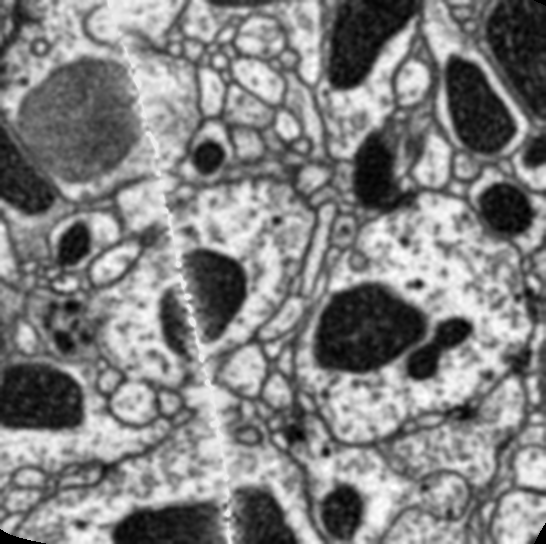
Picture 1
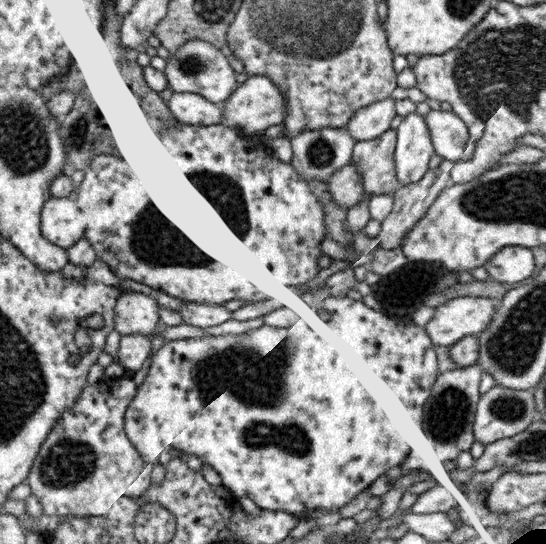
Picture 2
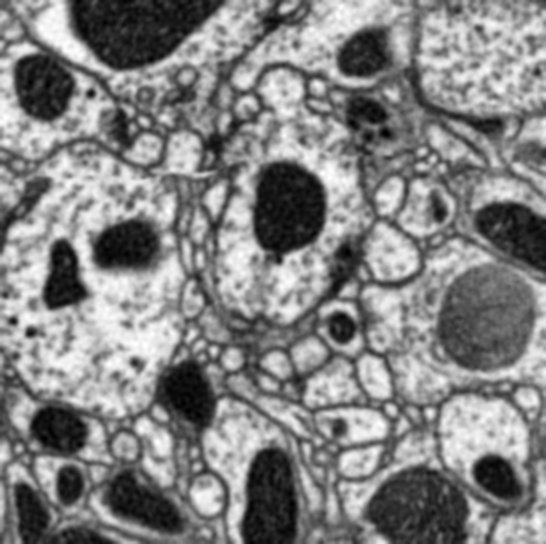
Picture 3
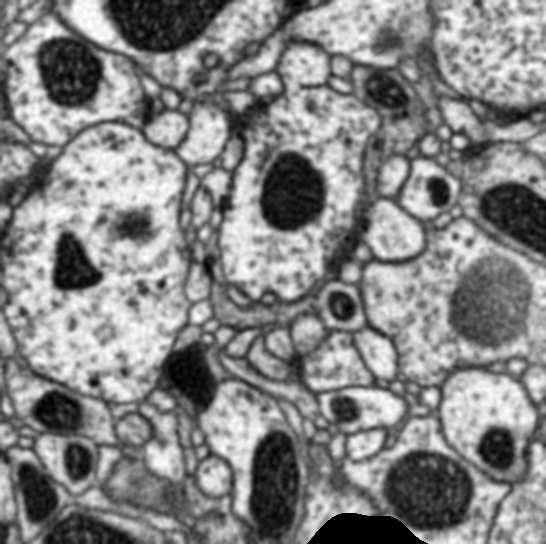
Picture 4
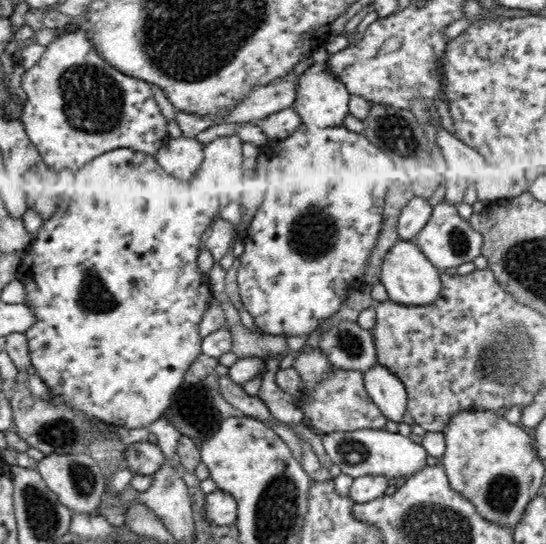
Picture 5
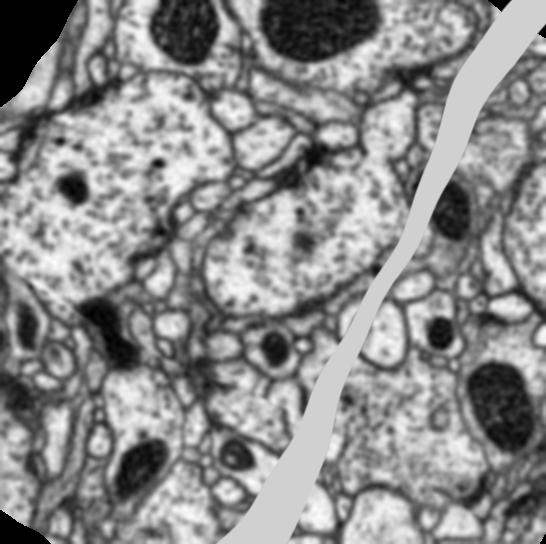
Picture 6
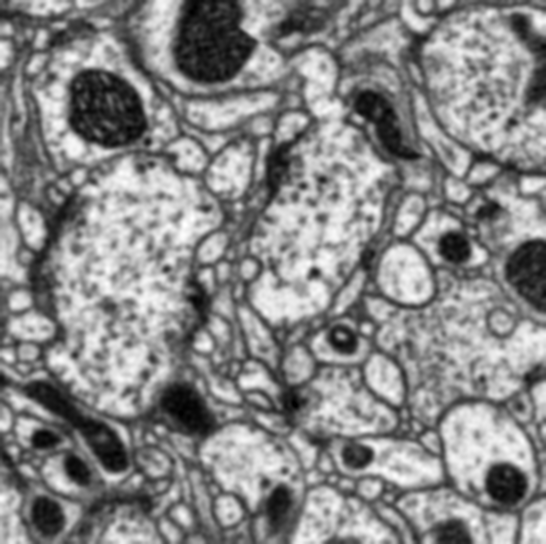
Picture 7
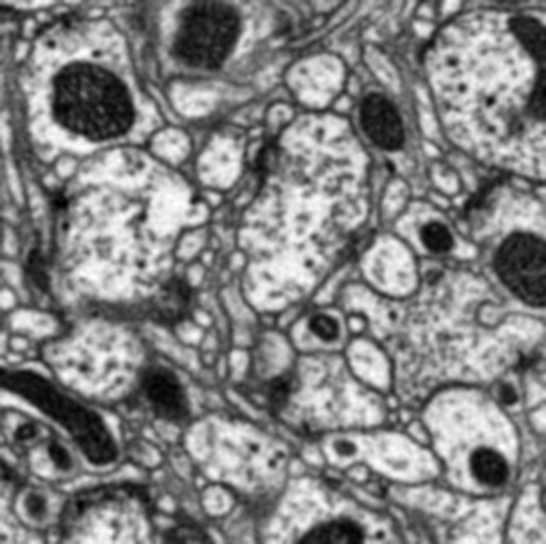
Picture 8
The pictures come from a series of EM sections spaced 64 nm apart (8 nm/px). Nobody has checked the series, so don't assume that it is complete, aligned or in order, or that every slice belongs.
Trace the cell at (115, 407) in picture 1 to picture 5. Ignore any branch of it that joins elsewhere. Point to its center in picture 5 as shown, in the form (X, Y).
(321, 101)

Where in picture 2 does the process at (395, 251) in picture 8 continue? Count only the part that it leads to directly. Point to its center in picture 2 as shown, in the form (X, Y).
(252, 109)

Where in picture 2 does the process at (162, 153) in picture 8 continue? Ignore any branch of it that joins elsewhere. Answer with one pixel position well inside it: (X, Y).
(134, 349)

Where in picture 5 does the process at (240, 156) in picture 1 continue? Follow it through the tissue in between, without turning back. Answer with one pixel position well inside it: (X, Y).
(311, 366)

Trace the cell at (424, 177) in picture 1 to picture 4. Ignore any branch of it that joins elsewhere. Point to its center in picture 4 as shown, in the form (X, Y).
(163, 456)

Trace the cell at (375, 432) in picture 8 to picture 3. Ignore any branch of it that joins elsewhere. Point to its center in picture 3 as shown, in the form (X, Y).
(349, 426)

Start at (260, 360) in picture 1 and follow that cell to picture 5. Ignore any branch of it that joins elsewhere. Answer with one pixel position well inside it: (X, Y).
(221, 173)

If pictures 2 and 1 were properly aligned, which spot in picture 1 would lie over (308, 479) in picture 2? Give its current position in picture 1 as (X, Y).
(488, 338)

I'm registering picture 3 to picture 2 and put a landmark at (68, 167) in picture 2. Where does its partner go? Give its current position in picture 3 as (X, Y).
(340, 100)

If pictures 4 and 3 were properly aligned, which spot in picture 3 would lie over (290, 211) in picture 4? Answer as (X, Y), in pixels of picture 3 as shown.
(283, 228)

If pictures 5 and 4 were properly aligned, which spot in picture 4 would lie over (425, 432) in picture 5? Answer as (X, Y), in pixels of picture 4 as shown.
(415, 383)

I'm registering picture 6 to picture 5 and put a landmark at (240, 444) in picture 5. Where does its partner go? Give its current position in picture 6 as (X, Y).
(144, 395)

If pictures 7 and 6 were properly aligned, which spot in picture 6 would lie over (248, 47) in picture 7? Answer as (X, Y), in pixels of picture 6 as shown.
(338, 41)

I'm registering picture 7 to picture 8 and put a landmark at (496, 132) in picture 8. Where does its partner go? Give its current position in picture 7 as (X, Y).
(485, 125)

